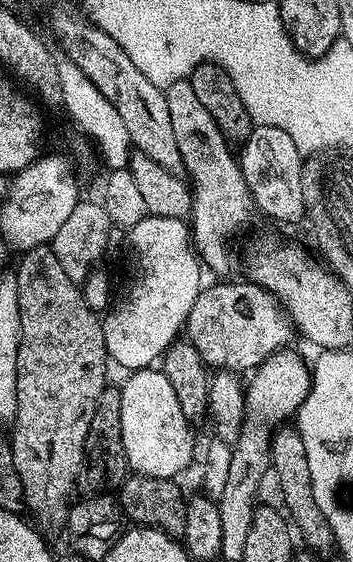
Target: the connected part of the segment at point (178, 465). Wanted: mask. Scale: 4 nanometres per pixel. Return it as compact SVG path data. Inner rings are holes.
M154 366L140 368L131 371L127 376L129 377L125 384L121 385L120 397L122 398L122 442L128 467L137 475L175 479L194 458L194 436L190 430L189 417L183 414L182 406L175 397L174 386L167 381L163 369Z

